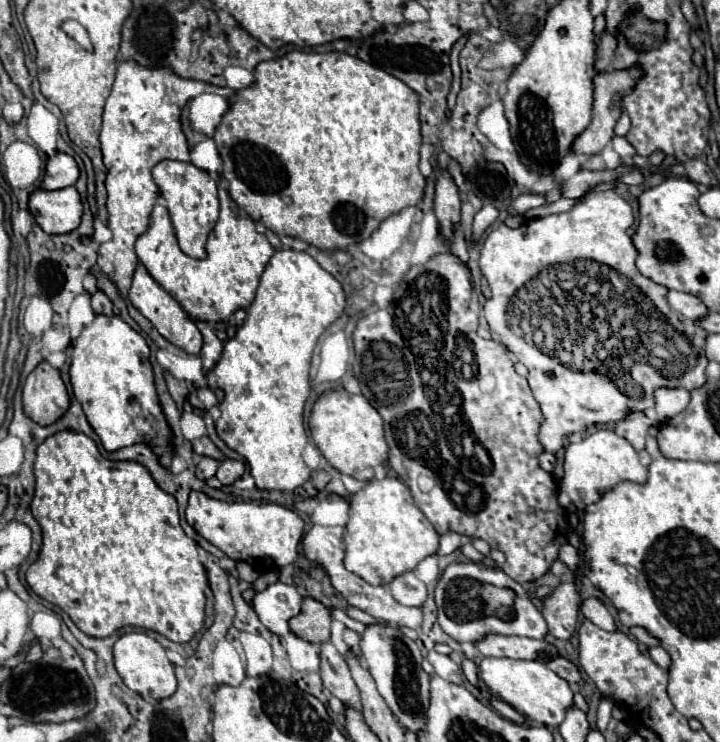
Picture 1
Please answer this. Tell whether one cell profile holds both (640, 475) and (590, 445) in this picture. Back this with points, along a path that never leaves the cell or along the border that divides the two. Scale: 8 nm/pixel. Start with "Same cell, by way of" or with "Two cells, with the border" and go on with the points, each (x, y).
Same cell, by way of (615, 461)

